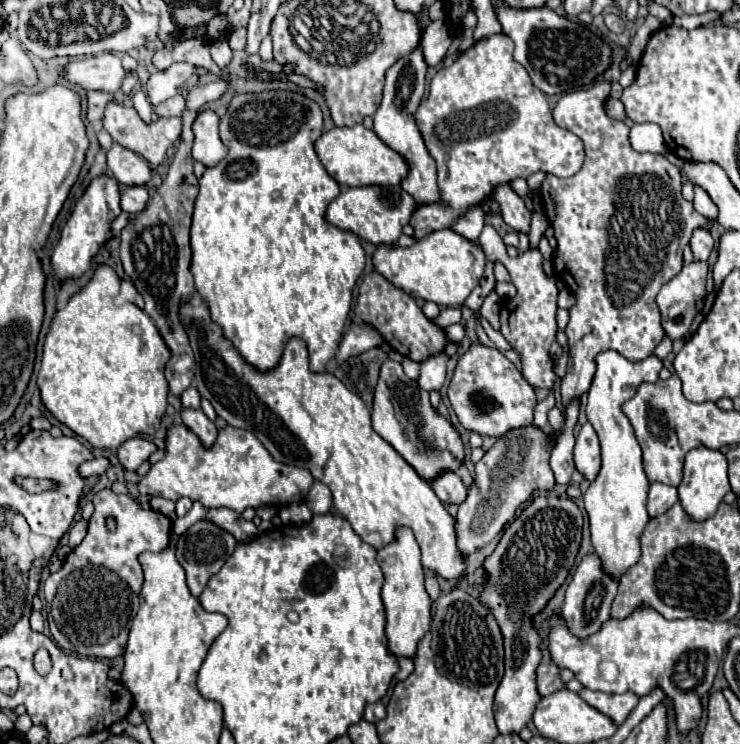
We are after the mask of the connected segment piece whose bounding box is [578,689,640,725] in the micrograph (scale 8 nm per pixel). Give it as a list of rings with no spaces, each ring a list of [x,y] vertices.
[[[582,689],[578,693],[588,705],[592,705],[594,709],[598,709],[600,713],[612,717],[618,725],[622,725],[626,721],[626,717],[630,715],[630,711],[634,711],[634,707],[638,705],[640,697],[634,695],[632,691],[622,693],[622,695],[612,695],[612,693],[604,693],[604,691],[592,691],[592,689]]]

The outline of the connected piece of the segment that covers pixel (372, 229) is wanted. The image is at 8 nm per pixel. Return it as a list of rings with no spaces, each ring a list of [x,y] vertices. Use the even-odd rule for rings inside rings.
[[[376,185],[344,187],[342,193],[328,205],[326,219],[338,229],[352,231],[360,239],[370,241],[374,245],[380,245],[380,243],[392,245],[400,239],[402,229],[404,225],[410,223],[416,207],[418,203],[406,191],[402,191],[400,185],[396,187],[376,187]]]

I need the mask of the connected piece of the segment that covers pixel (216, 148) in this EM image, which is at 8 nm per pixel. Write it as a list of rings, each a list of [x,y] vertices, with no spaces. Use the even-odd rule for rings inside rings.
[[[202,109],[192,123],[192,131],[194,131],[192,157],[196,161],[210,167],[226,157],[228,149],[222,145],[218,137],[218,115],[214,111]]]

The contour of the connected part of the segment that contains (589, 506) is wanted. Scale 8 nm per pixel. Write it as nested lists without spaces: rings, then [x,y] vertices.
[[[604,351],[596,357],[596,375],[588,391],[586,415],[598,433],[602,447],[602,469],[598,477],[590,483],[584,493],[584,507],[590,519],[590,533],[594,551],[602,559],[602,567],[620,581],[620,577],[634,567],[640,559],[640,535],[648,523],[646,513],[646,495],[648,479],[642,469],[642,449],[634,437],[632,425],[622,413],[622,403],[630,399],[642,383],[656,383],[662,369],[662,361],[656,355],[646,357],[644,361],[630,363],[616,351]]]

